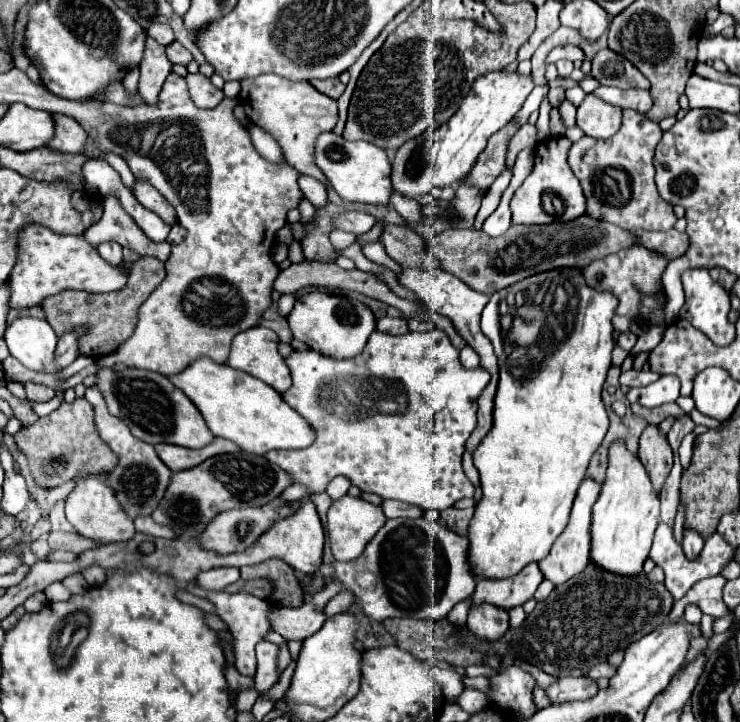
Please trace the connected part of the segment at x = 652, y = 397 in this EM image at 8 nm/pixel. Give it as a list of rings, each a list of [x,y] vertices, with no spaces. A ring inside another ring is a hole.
[[[672,374],[660,376],[656,382],[642,386],[642,388],[630,388],[626,394],[628,402],[638,402],[646,408],[674,402],[678,396],[680,396],[680,380]]]

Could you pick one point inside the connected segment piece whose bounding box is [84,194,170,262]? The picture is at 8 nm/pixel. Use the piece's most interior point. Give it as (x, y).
(114, 225)

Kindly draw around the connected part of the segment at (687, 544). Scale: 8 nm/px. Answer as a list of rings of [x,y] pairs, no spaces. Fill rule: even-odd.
[[[690,530],[690,534],[684,534],[682,548],[684,548],[684,554],[688,554],[688,558],[698,558],[702,546],[704,546],[704,540],[700,538],[700,534],[696,534],[692,530]]]

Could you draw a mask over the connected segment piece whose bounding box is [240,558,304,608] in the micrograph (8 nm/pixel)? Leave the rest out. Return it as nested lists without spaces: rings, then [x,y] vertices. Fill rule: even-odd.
[[[274,558],[274,560],[266,560],[266,562],[260,562],[260,564],[254,564],[254,566],[246,566],[246,568],[240,568],[240,574],[244,580],[254,580],[254,578],[270,578],[274,582],[274,592],[270,596],[270,600],[274,604],[280,604],[280,606],[300,606],[304,602],[304,592],[296,580],[296,574],[294,570]]]

